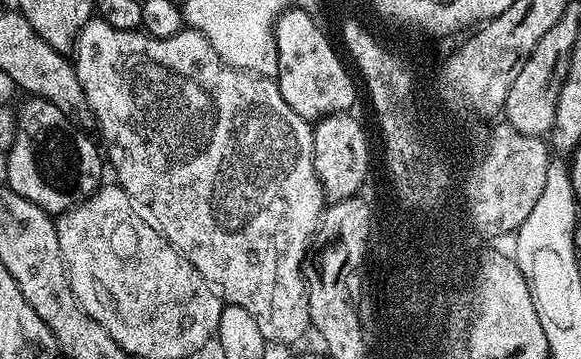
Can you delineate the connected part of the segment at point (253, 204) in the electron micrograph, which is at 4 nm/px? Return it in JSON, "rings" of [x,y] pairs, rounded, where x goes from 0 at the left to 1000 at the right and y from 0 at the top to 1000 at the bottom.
{"rings":[[[167,45],[157,47],[155,58],[145,67],[138,100],[127,117],[124,170],[127,201],[148,270],[150,309],[157,320],[162,315],[162,329],[169,337],[169,362],[176,370],[172,396],[179,409],[188,471],[191,462],[203,493],[198,496],[201,515],[208,518],[213,535],[220,535],[220,546],[229,552],[239,577],[248,579],[256,616],[263,618],[282,660],[334,738],[337,758],[344,758],[344,769],[351,769],[351,780],[361,786],[375,811],[384,844],[411,852],[441,880],[441,903],[448,903],[448,925],[460,955],[516,950],[527,919],[530,930],[535,916],[534,847],[527,822],[530,774],[523,760],[523,733],[537,685],[534,671],[542,671],[558,607],[558,543],[551,501],[544,490],[544,457],[537,435],[540,365],[535,343],[509,323],[509,312],[496,301],[489,267],[482,267],[477,226],[472,217],[454,217],[449,206],[430,206],[425,195],[391,184],[372,145],[372,134],[365,134],[361,114],[341,84],[315,78],[303,100],[265,106],[243,81],[193,78],[193,67]]]}

